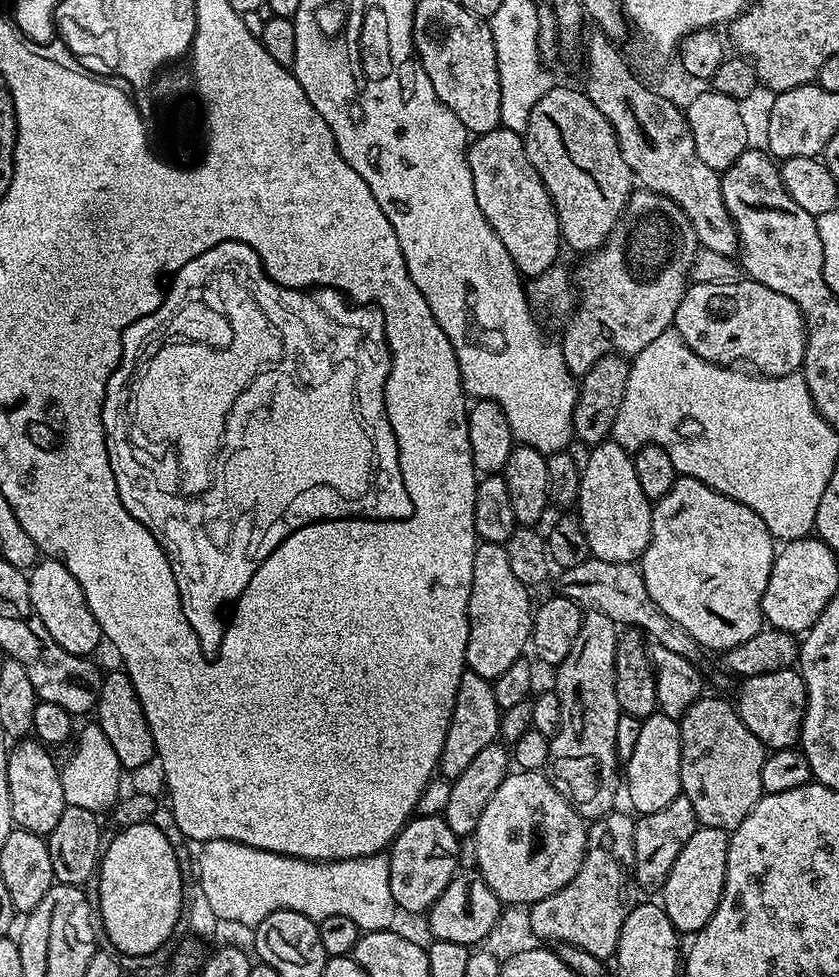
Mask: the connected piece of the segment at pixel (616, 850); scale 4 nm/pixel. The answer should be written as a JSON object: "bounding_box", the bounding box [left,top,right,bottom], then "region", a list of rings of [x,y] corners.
{"bounding_box":[530,810,636,961],"region":[[[613,810],[591,825],[584,861],[572,881],[550,894],[550,898],[531,905],[530,925],[537,941],[581,948],[603,961],[615,957],[622,922],[626,922],[628,911],[634,906],[632,888],[636,871],[636,820],[627,811],[620,811]]]}

